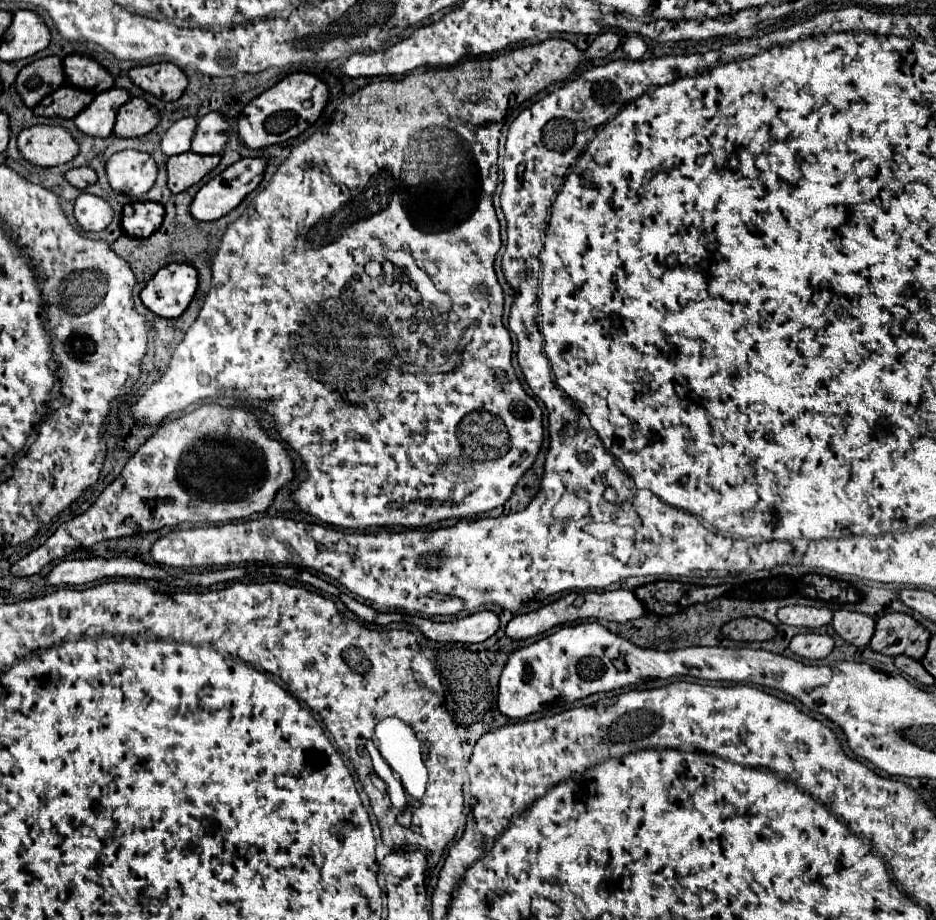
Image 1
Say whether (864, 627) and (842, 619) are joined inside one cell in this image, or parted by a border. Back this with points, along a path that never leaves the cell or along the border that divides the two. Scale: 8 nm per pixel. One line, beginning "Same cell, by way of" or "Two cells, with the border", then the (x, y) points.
Same cell, by way of (854, 625)

